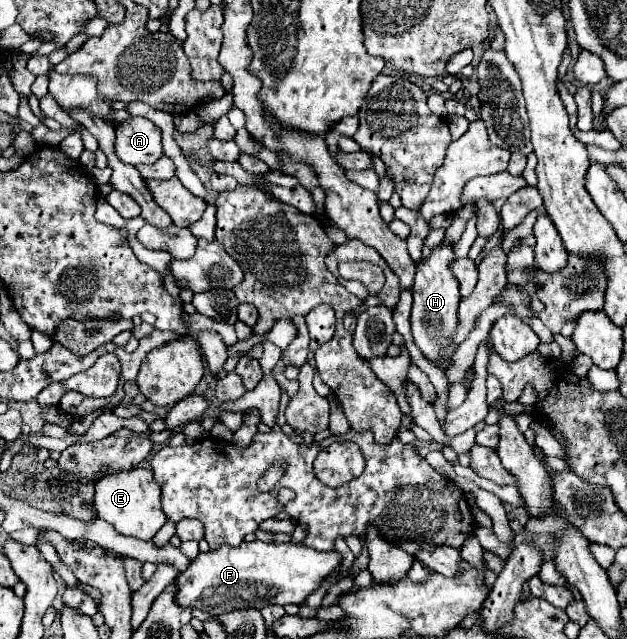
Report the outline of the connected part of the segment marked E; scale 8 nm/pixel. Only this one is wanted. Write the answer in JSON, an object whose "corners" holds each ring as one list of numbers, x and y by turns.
{"corners":[[135,467,131,471,101,477,95,483,95,507,99,519,111,523,117,533,125,537,137,537,141,541,151,541,167,523,167,517,161,509,161,489,153,479,151,469]]}

